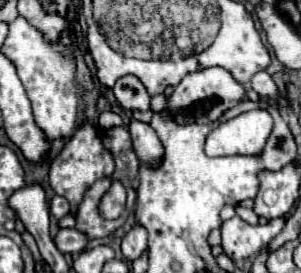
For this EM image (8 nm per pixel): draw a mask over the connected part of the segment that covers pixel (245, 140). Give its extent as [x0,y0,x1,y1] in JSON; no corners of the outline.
[206,109,273,157]

